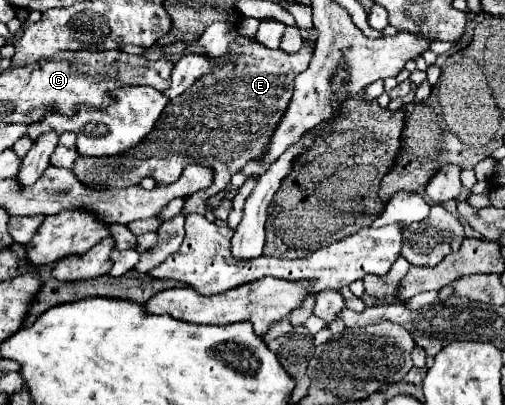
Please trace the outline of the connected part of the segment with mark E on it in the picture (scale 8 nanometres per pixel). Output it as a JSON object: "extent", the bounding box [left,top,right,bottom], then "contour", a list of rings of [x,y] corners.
{"extent":[74,36,314,212],"contour":[[[238,36],[232,44],[238,56],[226,62],[220,70],[202,76],[182,96],[168,102],[162,112],[160,128],[168,132],[162,142],[166,144],[140,144],[118,160],[110,158],[84,158],[74,164],[76,178],[90,188],[126,188],[138,184],[144,176],[152,176],[158,184],[176,182],[186,164],[206,164],[214,168],[214,184],[204,192],[190,196],[184,204],[184,212],[206,212],[206,198],[226,188],[232,174],[236,174],[248,160],[262,156],[268,138],[282,118],[288,100],[292,96],[294,78],[308,68],[314,46],[302,44],[298,52],[284,52],[280,48],[270,50],[258,42]]]}

